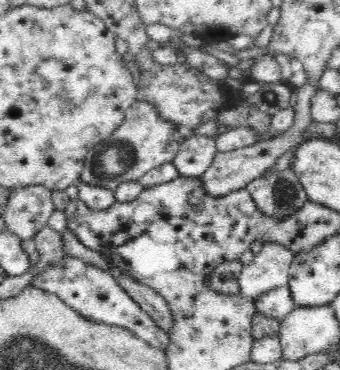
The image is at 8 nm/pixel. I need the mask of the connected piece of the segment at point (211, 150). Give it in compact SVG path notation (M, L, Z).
M186 130L186 138L181 142L173 164L184 177L201 178L203 172L212 165L217 147L215 138L206 135L194 135Z

